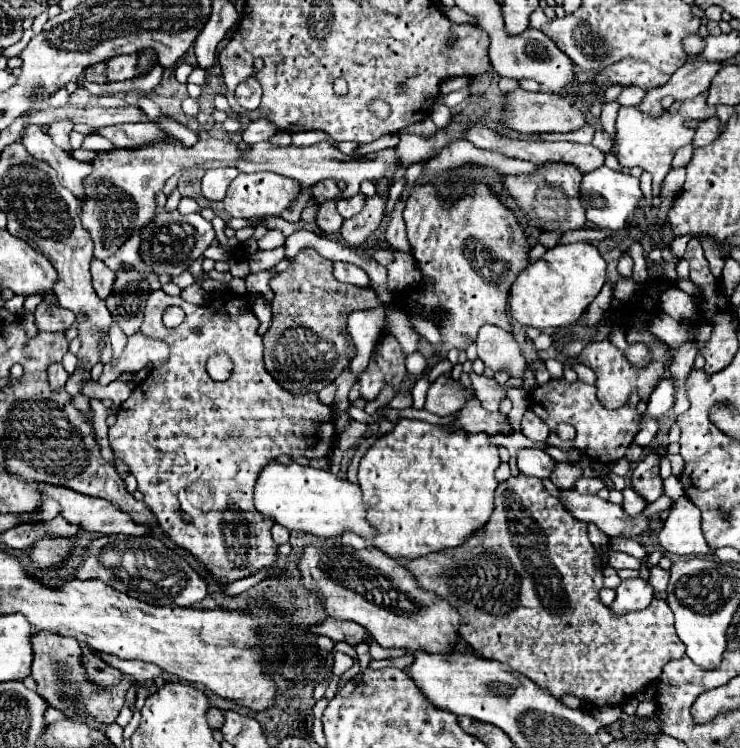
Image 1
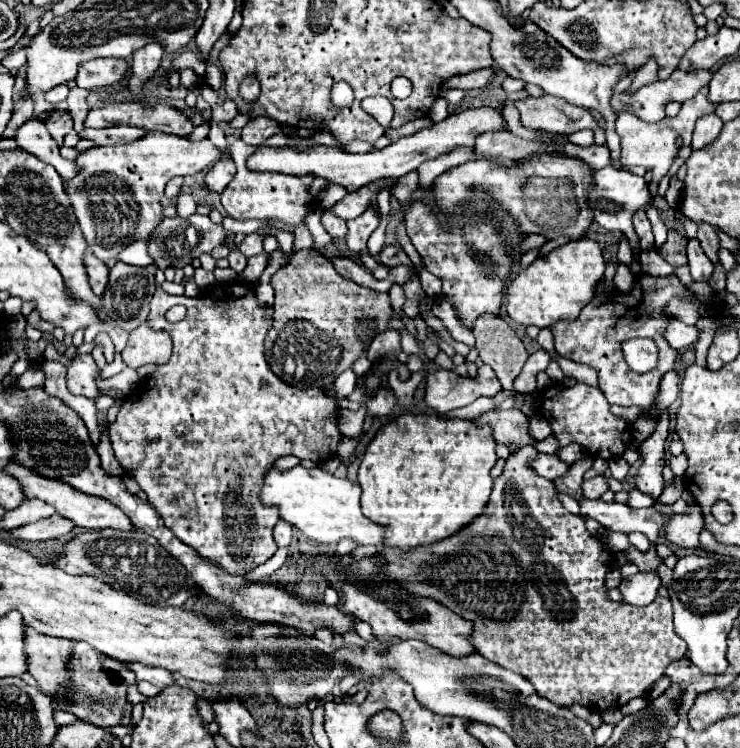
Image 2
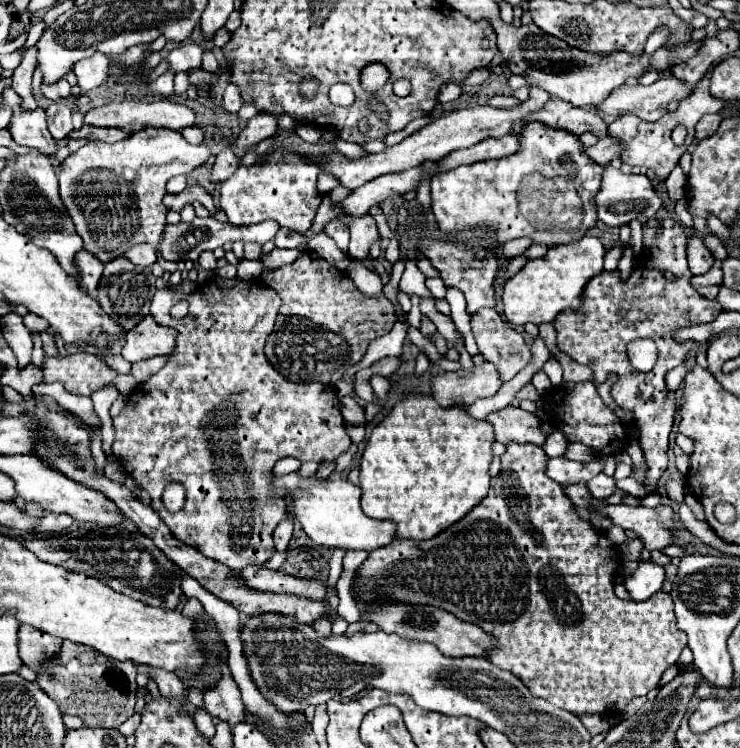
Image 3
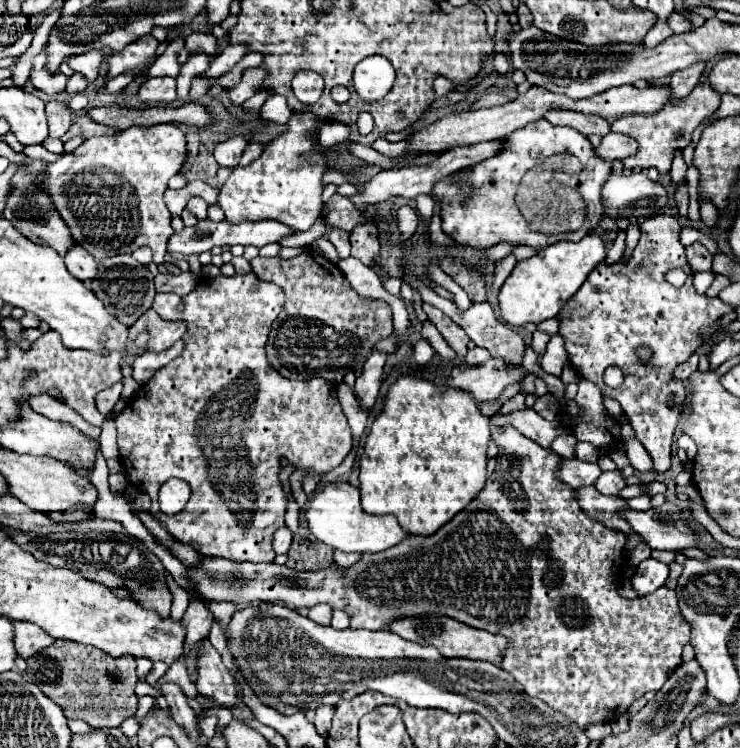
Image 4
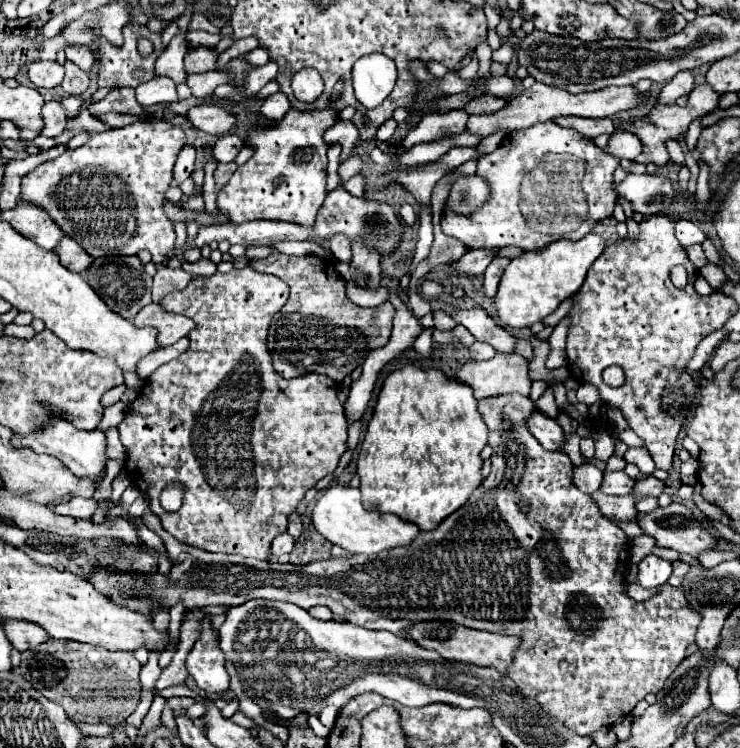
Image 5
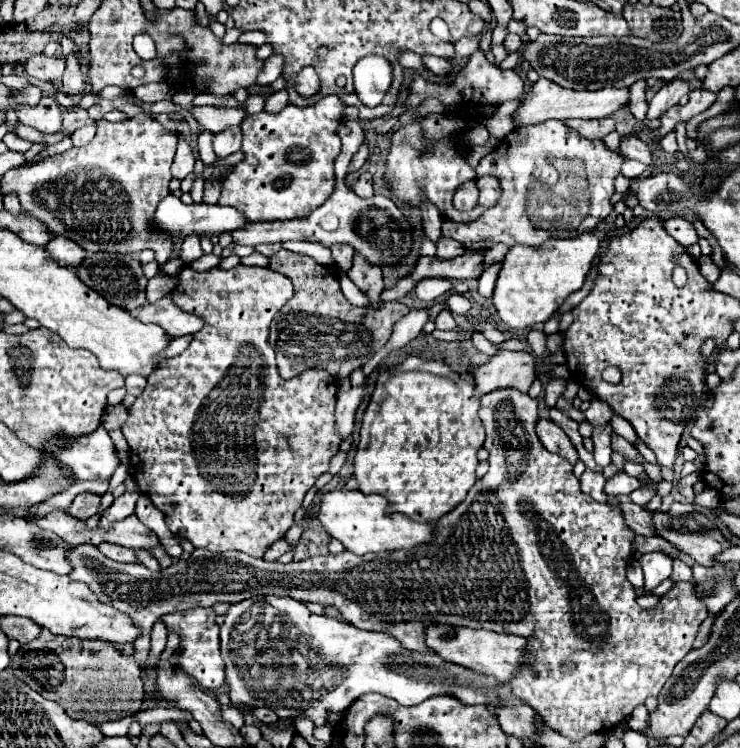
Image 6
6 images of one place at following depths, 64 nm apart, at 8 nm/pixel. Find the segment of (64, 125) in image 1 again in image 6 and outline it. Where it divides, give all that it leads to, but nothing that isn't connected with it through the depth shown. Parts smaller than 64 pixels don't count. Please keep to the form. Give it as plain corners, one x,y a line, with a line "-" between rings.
42,98
36,106
16,108
20,124
32,126
40,132
58,132
62,122
62,108
54,98

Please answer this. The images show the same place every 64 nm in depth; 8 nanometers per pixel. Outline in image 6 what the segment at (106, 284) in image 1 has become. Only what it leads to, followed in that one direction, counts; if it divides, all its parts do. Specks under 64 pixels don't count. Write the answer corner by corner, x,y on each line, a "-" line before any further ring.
52,236
44,250
48,252
48,258
56,260
60,266
78,266
86,258
86,250
82,250
74,240
64,236

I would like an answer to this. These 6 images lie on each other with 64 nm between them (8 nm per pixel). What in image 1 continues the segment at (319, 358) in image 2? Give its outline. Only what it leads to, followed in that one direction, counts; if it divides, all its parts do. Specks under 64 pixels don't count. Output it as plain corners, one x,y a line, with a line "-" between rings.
312,248
300,250
292,258
290,266
284,272
274,274
270,278
270,288
274,292
274,300
272,300
274,318
272,318
268,332
264,334
264,362
266,362
266,370
282,386
290,388
292,392
296,392
298,386
302,388
302,384
304,384
302,390
318,392
318,390
312,390
312,386
316,382
336,380
350,362
350,344
346,342
348,340
348,316
350,316
350,312
372,310
372,308
384,306
372,288
360,288
360,286
338,282
332,274
332,262
322,258

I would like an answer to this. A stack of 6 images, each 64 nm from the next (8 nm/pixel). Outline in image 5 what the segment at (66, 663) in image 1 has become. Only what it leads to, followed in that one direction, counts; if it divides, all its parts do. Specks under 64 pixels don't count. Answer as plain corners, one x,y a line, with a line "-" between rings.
4,620
4,632
12,646
16,646
20,652
34,648
36,644
44,642
48,634
38,624
32,624
28,620

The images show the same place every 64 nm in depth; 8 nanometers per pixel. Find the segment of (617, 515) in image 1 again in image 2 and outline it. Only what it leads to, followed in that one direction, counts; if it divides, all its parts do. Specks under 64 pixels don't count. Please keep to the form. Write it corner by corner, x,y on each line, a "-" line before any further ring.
580,500
580,514
598,520
604,528
616,532
642,532
650,544
660,540
660,514
654,508
630,508
628,504
604,500

